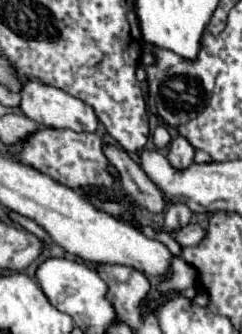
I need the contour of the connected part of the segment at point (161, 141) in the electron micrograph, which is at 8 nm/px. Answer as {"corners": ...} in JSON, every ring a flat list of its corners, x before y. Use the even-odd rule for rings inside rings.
{"corners":[[160,124,152,134,154,145,161,149,167,147,171,142,171,135,167,127]]}

